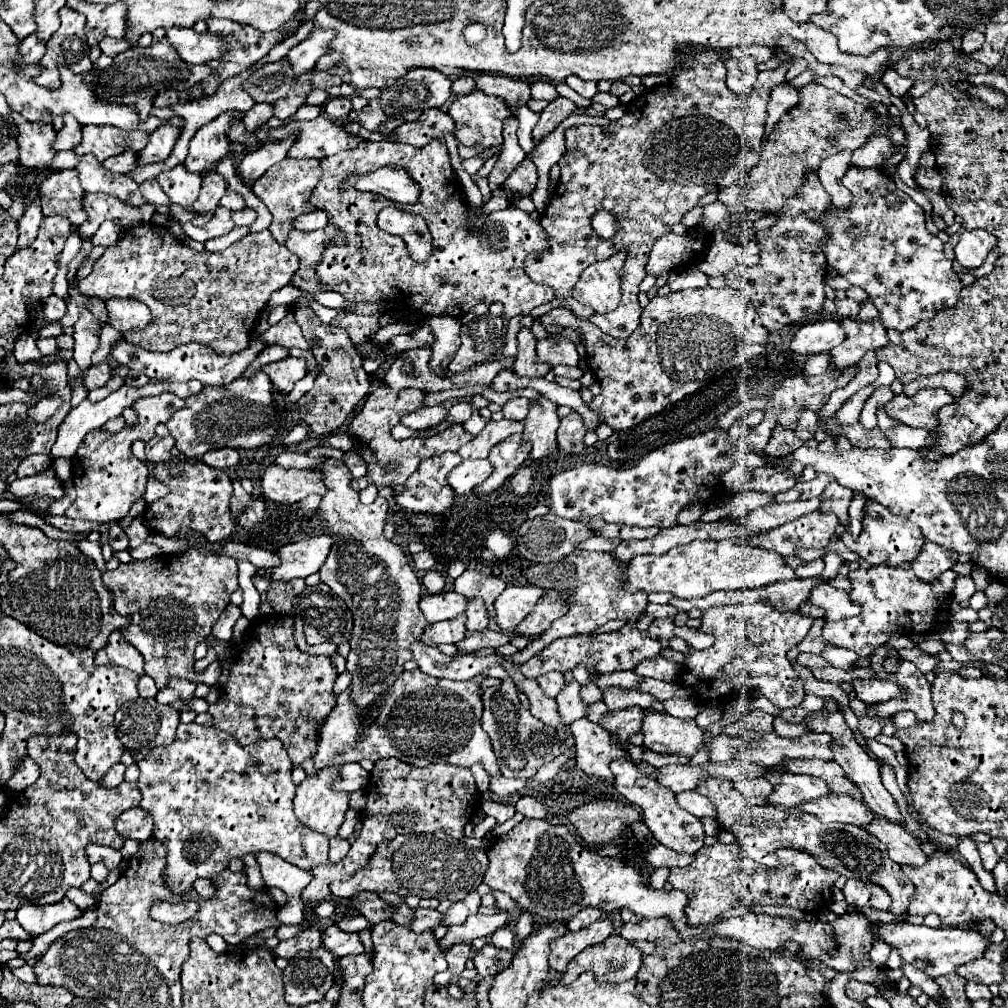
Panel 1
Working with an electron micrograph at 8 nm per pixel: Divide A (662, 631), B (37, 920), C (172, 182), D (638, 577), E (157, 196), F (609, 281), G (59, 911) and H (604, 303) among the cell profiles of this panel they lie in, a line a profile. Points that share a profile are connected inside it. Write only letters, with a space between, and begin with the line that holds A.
A
B G
C
D
E
F H

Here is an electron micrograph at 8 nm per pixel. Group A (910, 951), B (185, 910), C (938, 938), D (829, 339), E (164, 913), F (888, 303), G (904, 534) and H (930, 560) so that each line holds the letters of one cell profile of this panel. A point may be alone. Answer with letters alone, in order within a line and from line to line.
A C
B E
D
F
G
H

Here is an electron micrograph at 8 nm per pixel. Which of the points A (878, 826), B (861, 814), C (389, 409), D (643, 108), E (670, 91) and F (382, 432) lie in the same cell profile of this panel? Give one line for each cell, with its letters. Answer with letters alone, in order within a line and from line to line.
A
B
C F
D E

